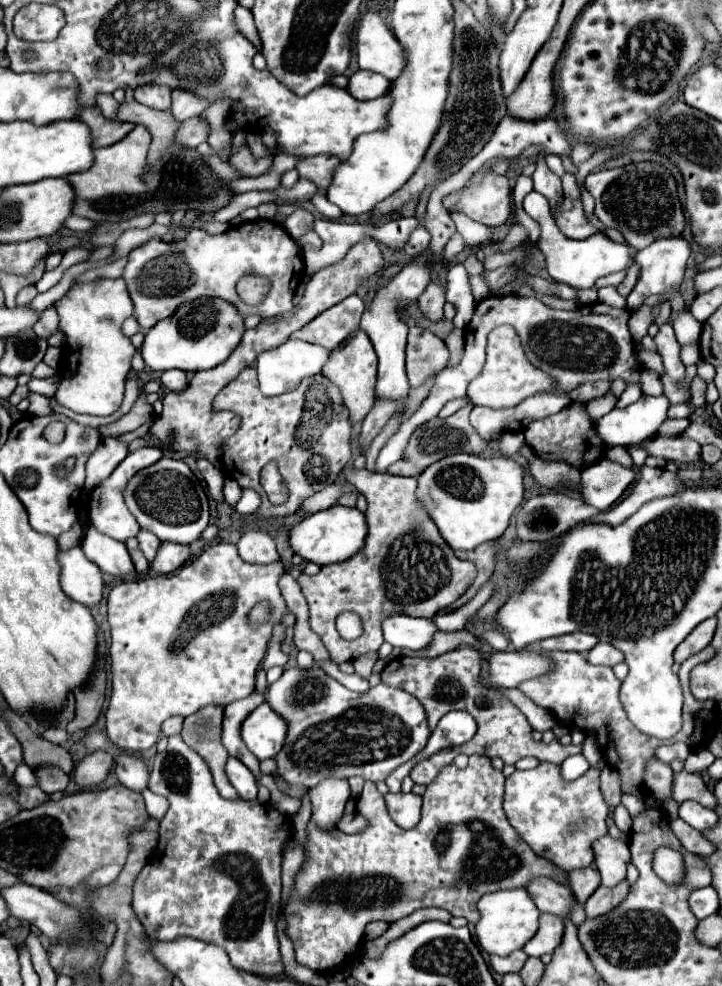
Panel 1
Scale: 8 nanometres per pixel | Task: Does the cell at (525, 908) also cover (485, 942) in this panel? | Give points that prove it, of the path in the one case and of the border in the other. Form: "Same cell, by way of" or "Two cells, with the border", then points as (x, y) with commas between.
Same cell, by way of (514, 899)

